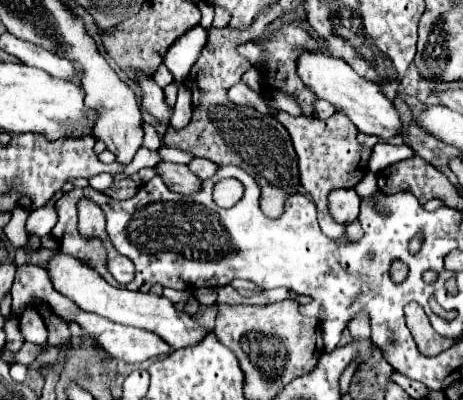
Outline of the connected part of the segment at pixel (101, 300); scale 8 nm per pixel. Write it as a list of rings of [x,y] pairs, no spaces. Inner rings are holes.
[[[56,252],[56,256],[50,260],[48,274],[50,274],[54,288],[60,294],[68,296],[72,302],[76,302],[76,306],[80,306],[82,310],[104,316],[104,318],[118,322],[118,324],[124,324],[124,326],[134,326],[134,328],[156,332],[174,350],[194,346],[196,342],[202,342],[210,334],[210,330],[206,330],[204,326],[194,322],[188,312],[176,310],[168,298],[156,296],[150,292],[130,292],[124,288],[114,288],[104,278],[100,278],[100,274],[96,270],[92,270],[90,266],[86,266],[84,262],[72,258],[68,254]]]

